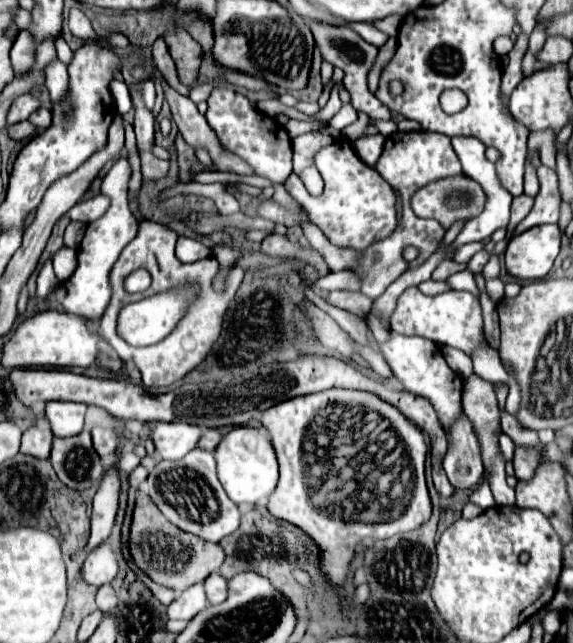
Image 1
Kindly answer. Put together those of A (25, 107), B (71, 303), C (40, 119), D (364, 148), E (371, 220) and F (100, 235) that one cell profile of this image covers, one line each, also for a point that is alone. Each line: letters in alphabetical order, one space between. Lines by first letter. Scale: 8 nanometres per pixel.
A
B F
C
D
E

